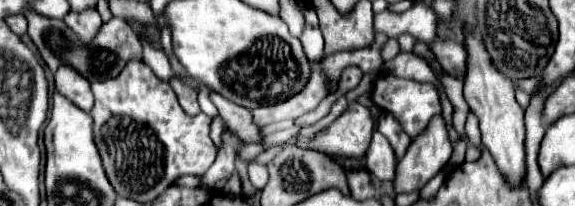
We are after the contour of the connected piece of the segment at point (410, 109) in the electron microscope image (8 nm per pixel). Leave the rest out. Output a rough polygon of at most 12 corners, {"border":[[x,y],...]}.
{"border":[[381,73],[371,99],[415,139],[441,115],[439,89]]}

